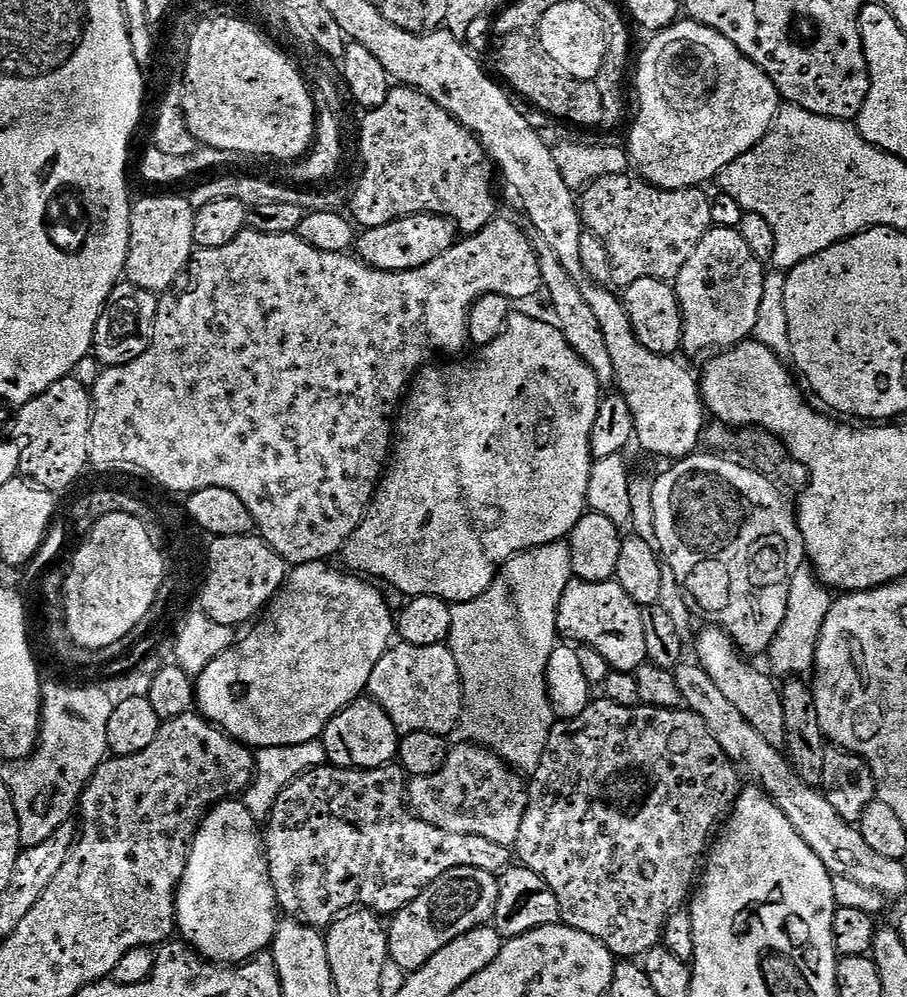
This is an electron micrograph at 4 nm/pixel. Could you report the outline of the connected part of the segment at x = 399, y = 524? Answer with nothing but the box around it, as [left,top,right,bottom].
[342,314,602,605]

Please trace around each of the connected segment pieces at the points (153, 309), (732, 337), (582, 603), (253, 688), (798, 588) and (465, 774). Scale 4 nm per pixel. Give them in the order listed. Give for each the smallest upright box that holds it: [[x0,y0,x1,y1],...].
[[92,282,160,368],[674,228,765,353],[556,579,648,673],[195,562,394,750],[768,566,832,676],[411,744,530,848]]

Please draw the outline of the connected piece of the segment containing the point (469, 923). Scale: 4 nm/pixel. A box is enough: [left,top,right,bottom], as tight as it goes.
[387,870,500,974]

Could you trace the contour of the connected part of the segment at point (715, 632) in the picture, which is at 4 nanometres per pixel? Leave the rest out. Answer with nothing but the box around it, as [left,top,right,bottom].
[694,626,787,749]

